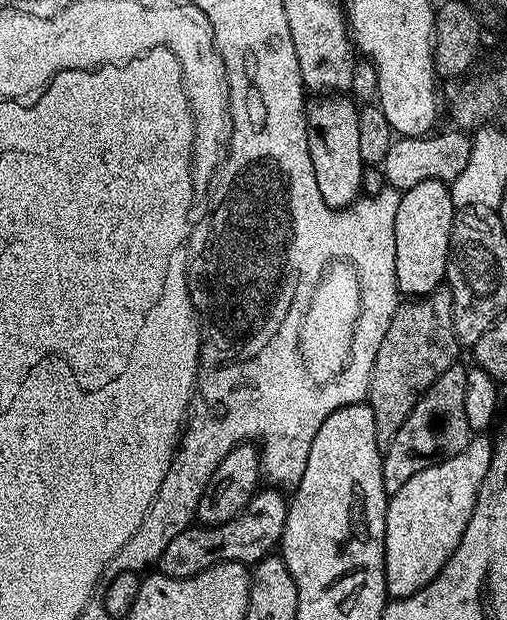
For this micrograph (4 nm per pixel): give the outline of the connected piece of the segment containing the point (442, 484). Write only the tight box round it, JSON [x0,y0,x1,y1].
[386,438,491,598]

